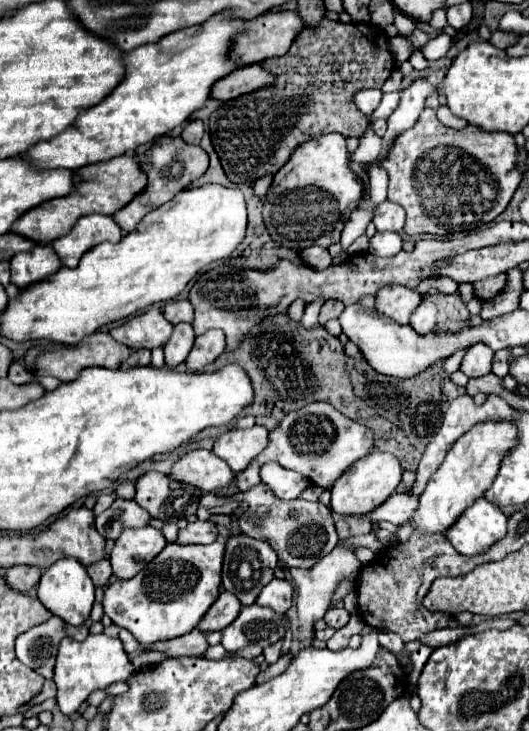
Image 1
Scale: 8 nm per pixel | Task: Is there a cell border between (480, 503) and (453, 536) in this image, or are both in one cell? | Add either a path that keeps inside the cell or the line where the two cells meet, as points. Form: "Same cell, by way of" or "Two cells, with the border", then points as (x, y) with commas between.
Same cell, by way of (474, 531)

